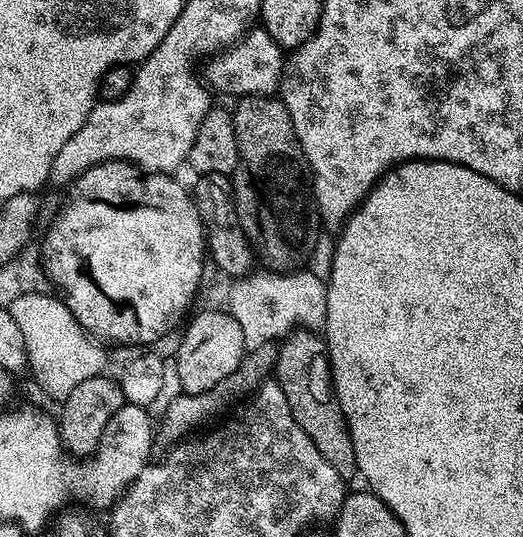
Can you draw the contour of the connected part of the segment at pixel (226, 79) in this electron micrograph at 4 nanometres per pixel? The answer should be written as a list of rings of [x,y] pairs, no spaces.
[[[256,25],[231,47],[225,47],[223,51],[211,56],[203,64],[202,75],[207,86],[213,92],[221,91],[224,95],[232,95],[231,97],[275,96],[280,85],[280,79],[284,76],[285,58],[285,48],[277,45],[274,37],[270,37],[270,33],[266,33],[264,26]]]

